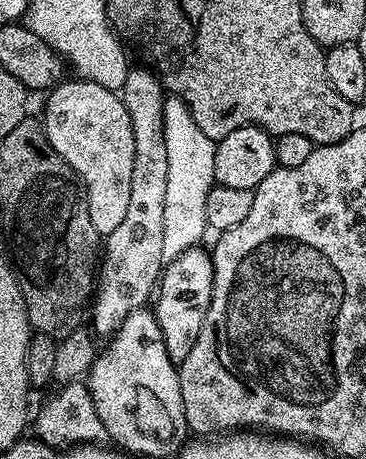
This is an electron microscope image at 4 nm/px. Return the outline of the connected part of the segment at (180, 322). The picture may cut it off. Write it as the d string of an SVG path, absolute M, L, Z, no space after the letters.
M202 246L191 247L185 253L181 253L181 257L164 266L157 294L153 299L153 310L172 363L181 364L185 357L189 357L193 344L197 342L197 333L201 333L201 325L205 325L212 295L213 261L210 250Z

